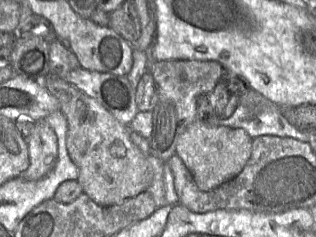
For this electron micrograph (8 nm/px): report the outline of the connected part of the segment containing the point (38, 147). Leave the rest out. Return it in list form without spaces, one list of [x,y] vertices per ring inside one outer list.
[[[46,119],[35,121],[34,129],[26,137],[30,165],[21,174],[22,178],[34,181],[46,176],[55,166],[58,158],[58,139]]]

